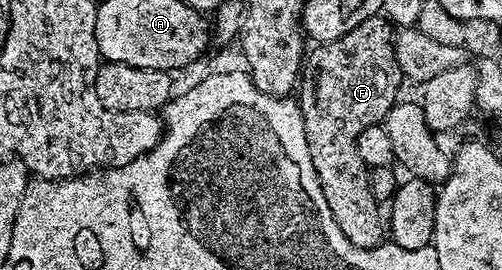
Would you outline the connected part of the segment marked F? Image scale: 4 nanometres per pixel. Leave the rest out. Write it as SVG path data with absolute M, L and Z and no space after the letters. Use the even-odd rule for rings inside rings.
M373 16L356 26L350 33L335 41L312 46L304 56L299 76L299 106L301 120L307 137L307 149L311 153L311 165L319 195L323 205L339 225L343 237L355 247L375 247L379 242L377 236L377 209L379 202L372 195L370 187L370 168L357 151L357 138L368 126L380 124L398 102L397 90L403 84L403 72L397 64L394 53L394 30L389 19Z

